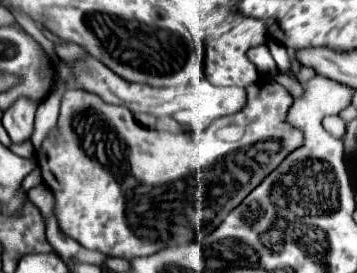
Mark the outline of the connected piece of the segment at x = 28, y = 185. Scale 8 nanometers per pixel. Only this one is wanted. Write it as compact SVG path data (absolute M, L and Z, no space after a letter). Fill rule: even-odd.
M37 162L36 168L24 178L21 188L27 192L27 190L29 191L33 186L37 186L41 183L43 183L43 178L40 166Z

